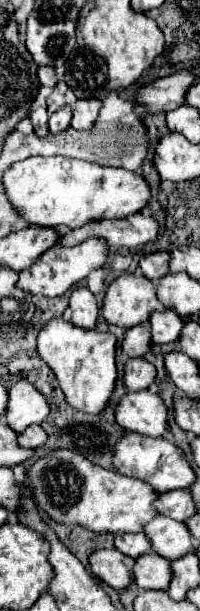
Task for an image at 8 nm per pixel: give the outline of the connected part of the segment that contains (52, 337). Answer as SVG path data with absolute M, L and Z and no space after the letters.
M56 316L48 320L38 332L38 354L56 374L58 384L72 408L98 414L106 406L116 380L114 334L76 328L70 322L66 322L62 316Z

